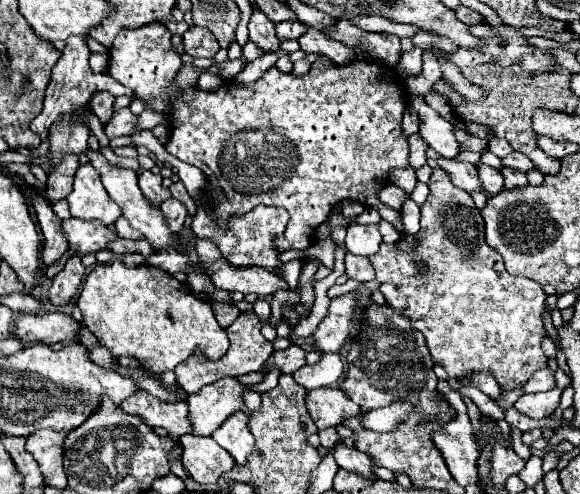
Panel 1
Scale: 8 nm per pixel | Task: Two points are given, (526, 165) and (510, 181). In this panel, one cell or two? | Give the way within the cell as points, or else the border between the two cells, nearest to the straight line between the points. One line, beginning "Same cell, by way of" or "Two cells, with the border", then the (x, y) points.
Two cells, with the border (504, 167), (520, 170), (521, 172), (524, 172), (527, 175)

